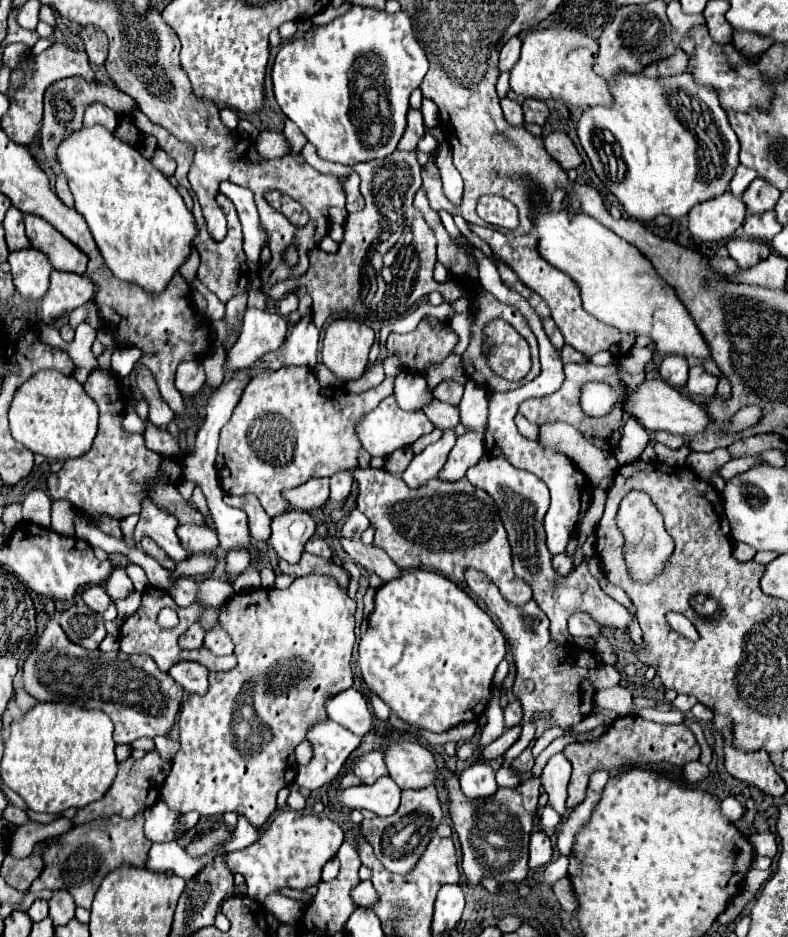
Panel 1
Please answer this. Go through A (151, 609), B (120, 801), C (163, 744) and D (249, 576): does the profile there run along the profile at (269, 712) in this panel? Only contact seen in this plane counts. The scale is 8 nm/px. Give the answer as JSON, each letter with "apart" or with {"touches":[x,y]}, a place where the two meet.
{"A":{"touches":[210,611]},"B":{"touches":[163,781]},"C":{"touches":[177,751]},"D":{"touches":[248,590]}}

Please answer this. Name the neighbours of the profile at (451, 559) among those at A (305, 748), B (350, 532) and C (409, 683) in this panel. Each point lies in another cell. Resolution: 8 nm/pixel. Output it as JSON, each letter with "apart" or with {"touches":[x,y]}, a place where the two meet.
{"A":"apart","B":{"touches":[364,514]},"C":{"touches":[439,574]}}

